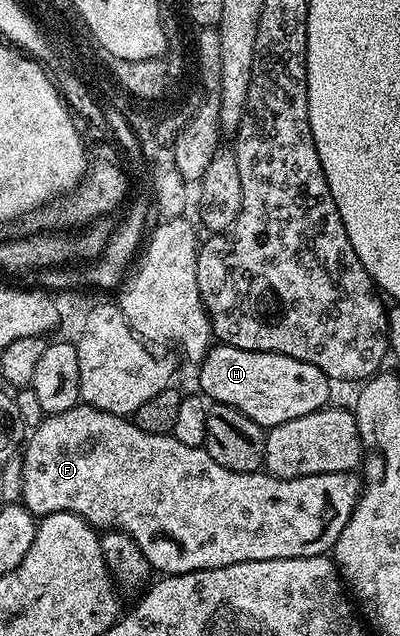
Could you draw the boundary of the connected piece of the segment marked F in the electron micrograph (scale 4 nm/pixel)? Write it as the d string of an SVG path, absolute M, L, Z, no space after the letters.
M84 403L64 413L44 416L43 422L30 430L22 457L19 493L23 496L23 508L39 519L51 513L72 513L96 530L120 529L133 538L152 570L160 569L163 575L246 561L330 554L354 513L361 490L360 478L351 471L304 477L272 477L263 471L234 473L221 467L202 447L185 447L170 433L141 431L126 416L106 413Z

